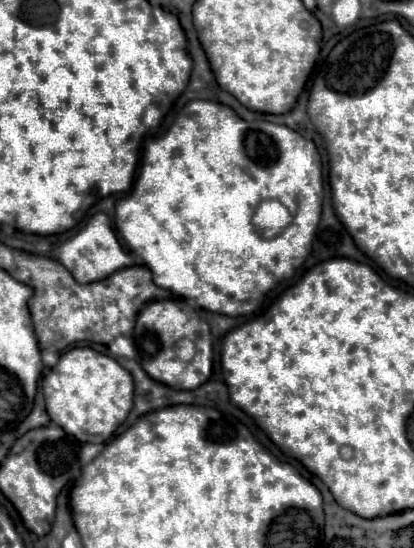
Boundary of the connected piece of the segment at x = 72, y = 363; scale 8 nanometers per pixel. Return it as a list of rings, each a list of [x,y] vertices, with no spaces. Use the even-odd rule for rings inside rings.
[[[88,346],[70,348],[42,380],[42,392],[50,420],[80,442],[102,444],[126,420],[132,410],[132,376],[114,358]]]

